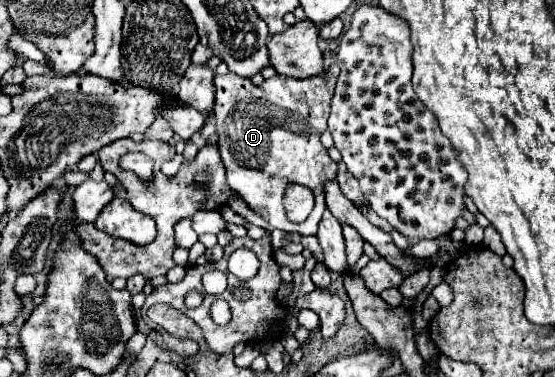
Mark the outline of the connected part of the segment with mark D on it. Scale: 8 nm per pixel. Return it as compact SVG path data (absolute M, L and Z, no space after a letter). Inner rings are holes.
M226 74L216 76L216 102L214 116L218 126L218 148L226 166L226 178L230 188L258 214L270 222L272 228L284 232L298 232L302 236L314 236L318 222L326 210L324 182L336 178L336 162L328 156L320 136L328 128L330 100L334 96L334 76L314 76L306 80L294 80L286 76L274 76L266 80L266 90L256 88L248 78ZM288 184L302 184L314 192L316 204L310 214L310 222L292 224L286 218L282 196Z

